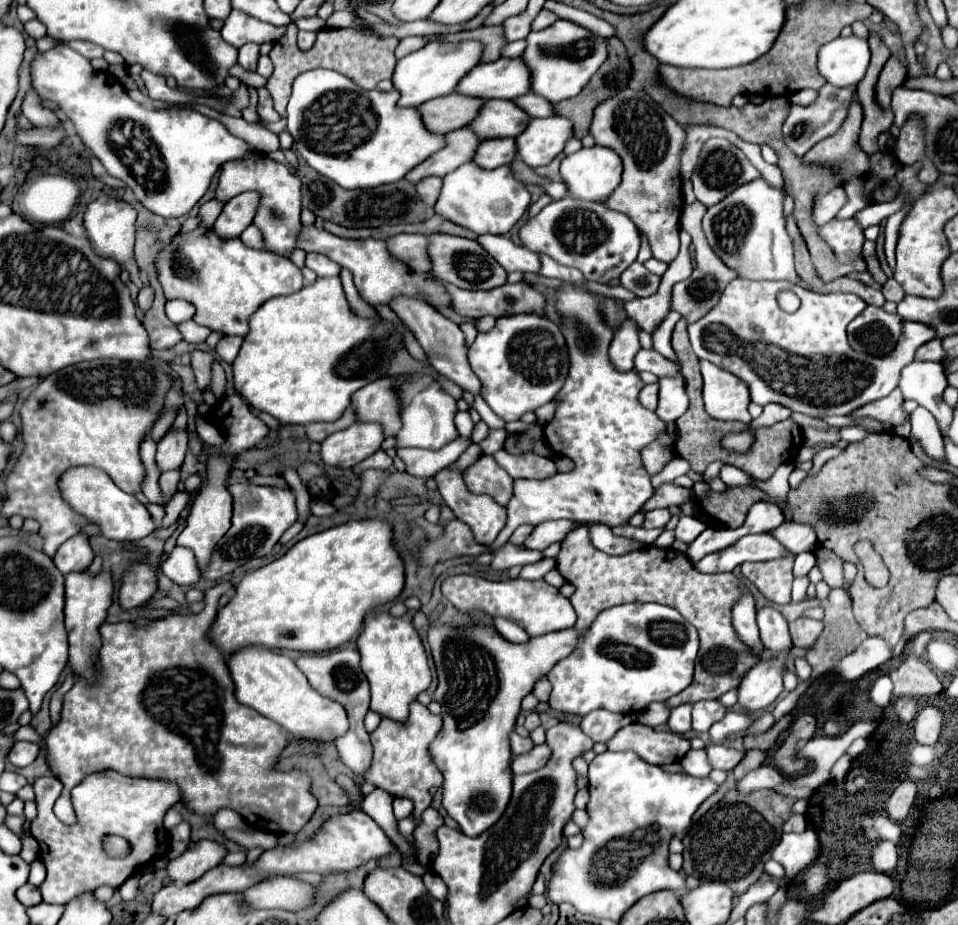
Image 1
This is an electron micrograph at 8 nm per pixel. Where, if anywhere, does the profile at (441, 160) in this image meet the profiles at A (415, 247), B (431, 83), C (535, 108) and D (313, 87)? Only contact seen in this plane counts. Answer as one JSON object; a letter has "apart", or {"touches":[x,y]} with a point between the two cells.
{"A":"apart","B":"apart","C":"apart","D":{"touches":[428,157]}}

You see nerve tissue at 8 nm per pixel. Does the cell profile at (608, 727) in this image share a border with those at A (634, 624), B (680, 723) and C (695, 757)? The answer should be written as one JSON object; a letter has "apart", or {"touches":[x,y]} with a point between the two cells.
{"A":{"touches":[608,710]},"B":"apart","C":"apart"}

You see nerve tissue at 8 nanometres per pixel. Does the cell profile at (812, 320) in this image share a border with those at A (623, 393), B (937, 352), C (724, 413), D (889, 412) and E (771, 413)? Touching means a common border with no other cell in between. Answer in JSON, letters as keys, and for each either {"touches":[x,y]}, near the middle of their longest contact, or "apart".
{"A":"apart","B":{"touches":[921,346]},"C":{"touches":[732,374]},"D":{"touches":[873,400]},"E":{"touches":[780,404]}}

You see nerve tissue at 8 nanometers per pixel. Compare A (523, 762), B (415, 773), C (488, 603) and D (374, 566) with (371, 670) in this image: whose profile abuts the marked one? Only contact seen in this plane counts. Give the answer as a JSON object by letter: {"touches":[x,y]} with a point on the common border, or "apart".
{"A":"apart","B":{"touches":[407,716]},"C":"apart","D":{"touches":[363,624]}}

